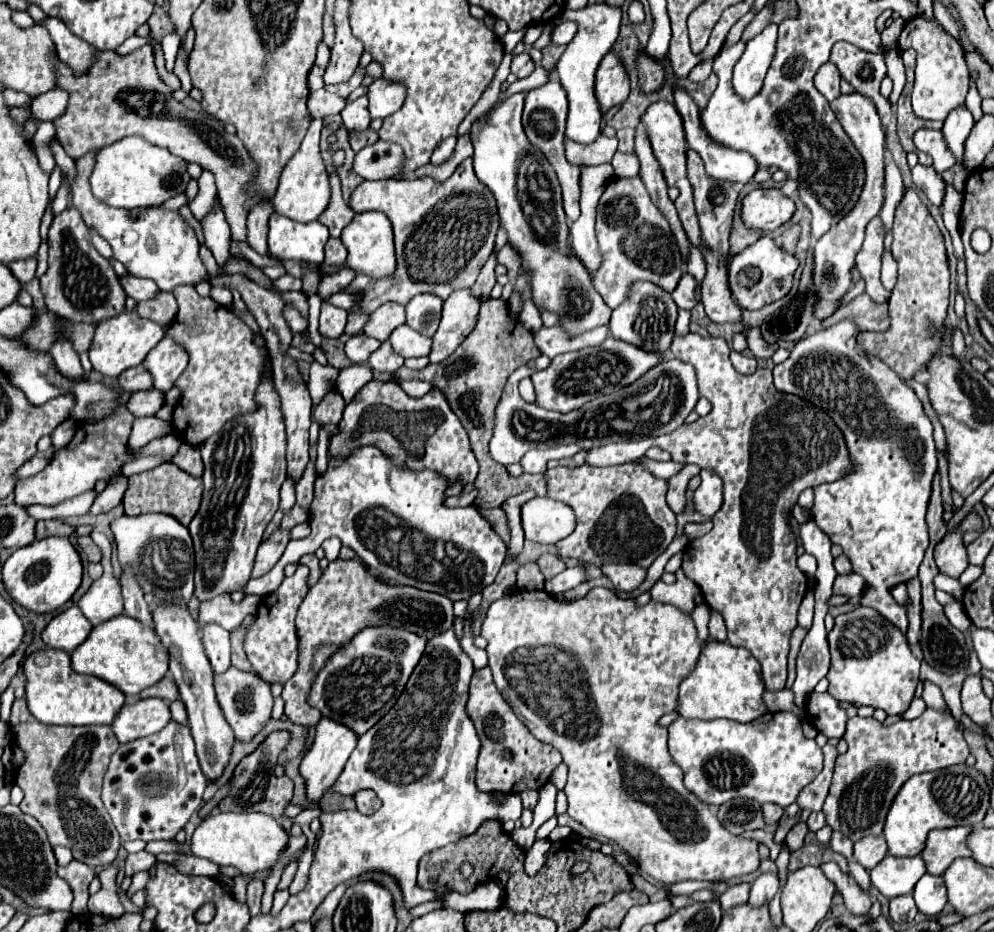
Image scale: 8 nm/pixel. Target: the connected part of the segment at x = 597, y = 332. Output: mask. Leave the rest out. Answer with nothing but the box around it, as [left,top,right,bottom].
[535,325,608,358]

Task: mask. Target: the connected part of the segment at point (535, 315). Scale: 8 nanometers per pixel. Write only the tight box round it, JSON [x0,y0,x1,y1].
[517,299,543,331]

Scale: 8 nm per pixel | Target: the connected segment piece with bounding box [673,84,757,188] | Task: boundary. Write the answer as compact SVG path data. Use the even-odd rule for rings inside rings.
M673 84L673 96L675 96L675 106L677 106L679 114L683 116L683 126L685 126L685 134L687 134L687 144L689 144L689 148L693 148L693 150L697 150L697 152L701 154L701 158L703 158L703 162L705 162L705 166L707 166L709 176L713 176L713 178L717 178L717 180L733 180L733 184L737 184L739 188L741 188L743 184L747 184L747 182L755 176L755 172L757 172L757 160L755 160L751 154L743 152L743 150L735 150L735 148L729 148L729 146L717 144L717 142L701 128L701 116L699 116L701 110L699 110L699 106L693 102L693 98L685 92L685 88Z

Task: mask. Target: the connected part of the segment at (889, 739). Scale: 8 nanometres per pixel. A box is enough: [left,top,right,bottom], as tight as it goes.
[823,708,969,842]

